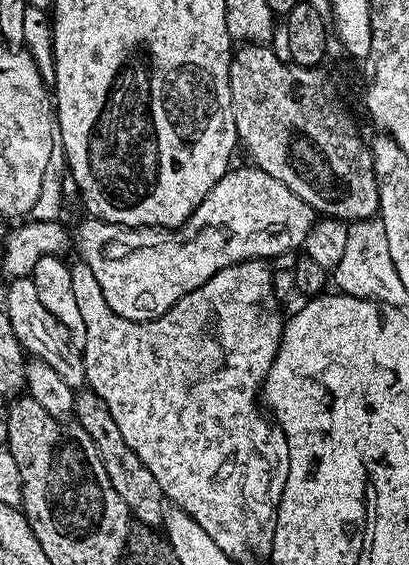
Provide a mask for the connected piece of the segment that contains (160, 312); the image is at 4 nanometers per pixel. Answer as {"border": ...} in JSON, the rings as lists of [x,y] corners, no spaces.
{"border":[[[232,166],[209,189],[205,201],[179,227],[122,227],[116,223],[106,223],[103,219],[84,218],[79,227],[79,255],[91,270],[90,278],[103,291],[105,301],[114,315],[131,319],[135,323],[148,323],[150,319],[160,319],[177,301],[181,301],[188,291],[196,291],[209,277],[221,269],[244,263],[247,259],[272,261],[286,251],[298,252],[304,246],[316,212],[312,211],[289,185],[281,185],[277,177],[269,177],[261,168]]]}

